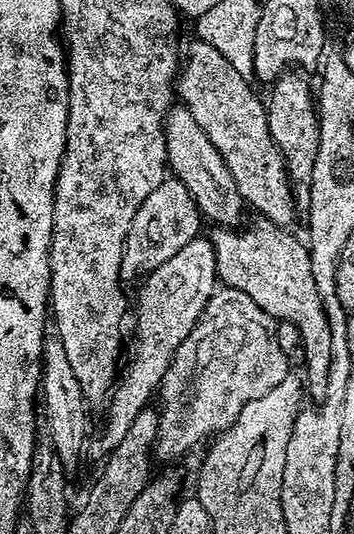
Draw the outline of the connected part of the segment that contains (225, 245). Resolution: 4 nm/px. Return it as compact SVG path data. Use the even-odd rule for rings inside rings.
M254 219L250 226L215 228L212 233L218 279L225 288L244 291L275 322L290 321L299 329L302 348L306 352L304 381L319 395L327 392L330 384L331 362L334 356L335 330L322 303L322 296L312 273L312 259L307 242L290 234L289 228L265 219Z

